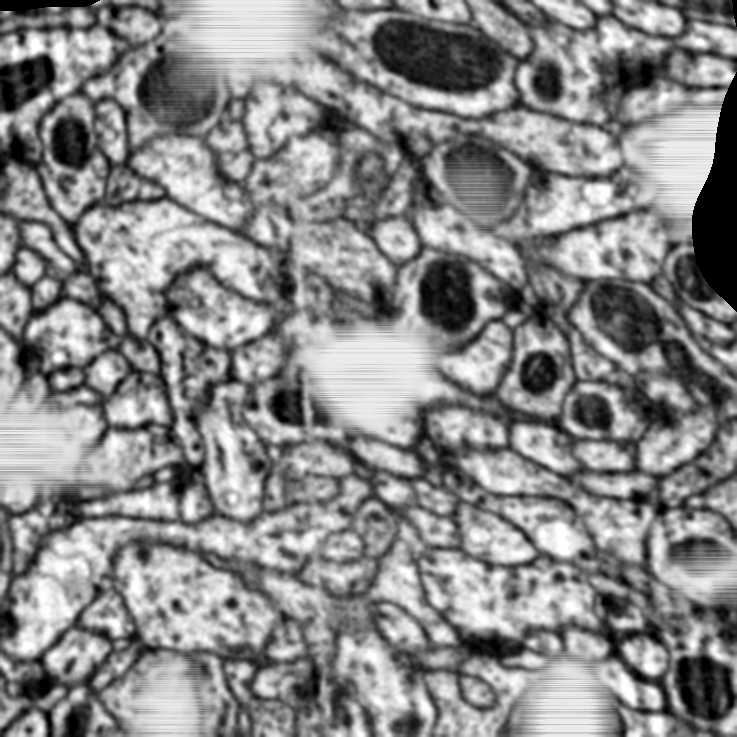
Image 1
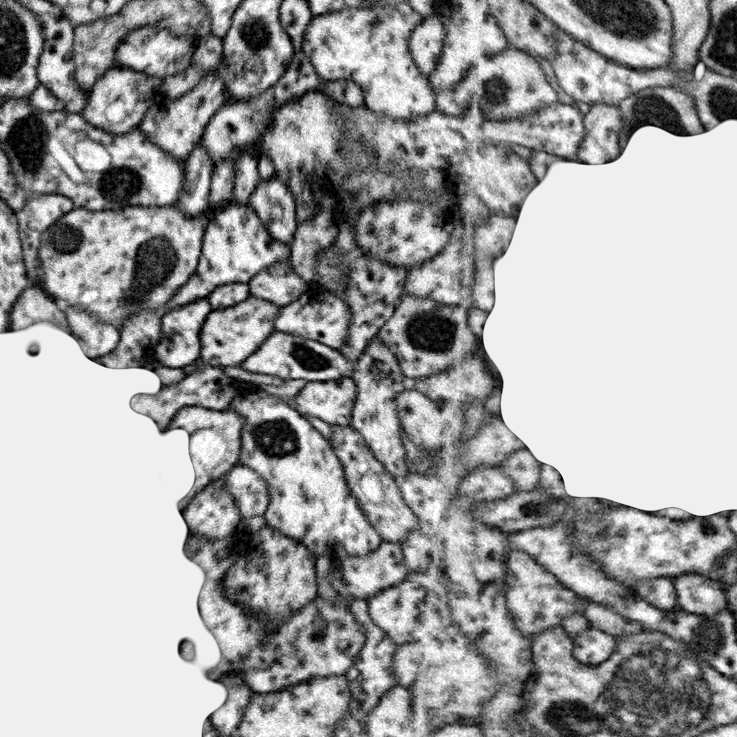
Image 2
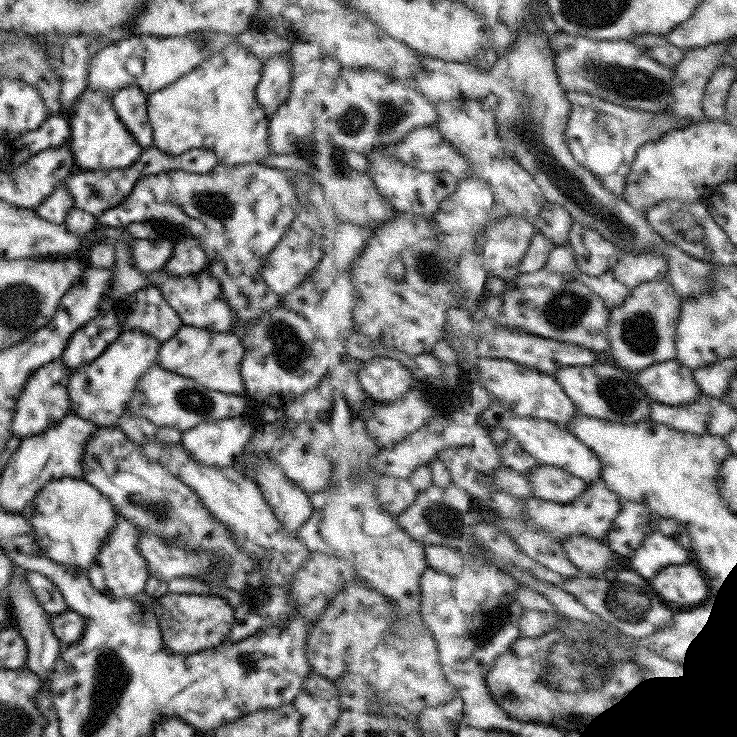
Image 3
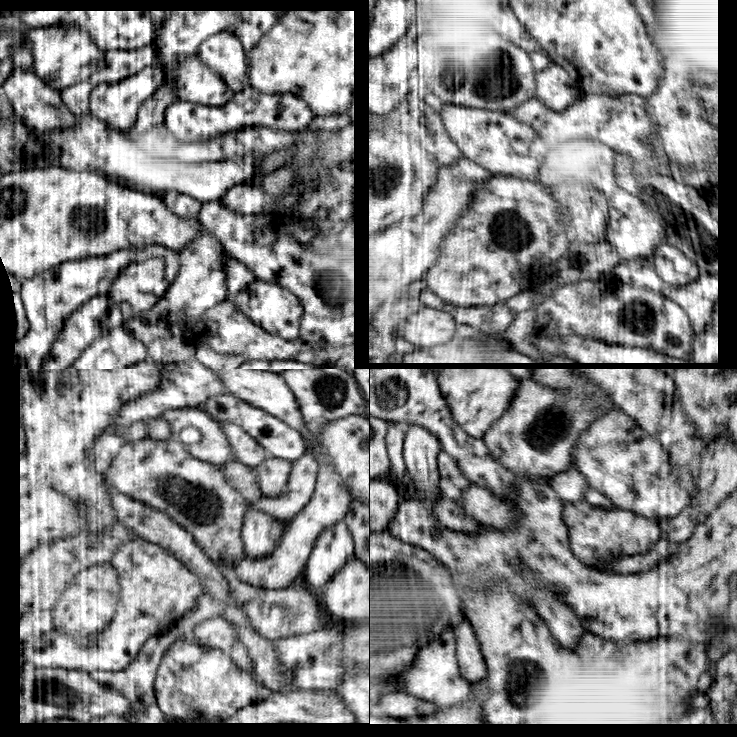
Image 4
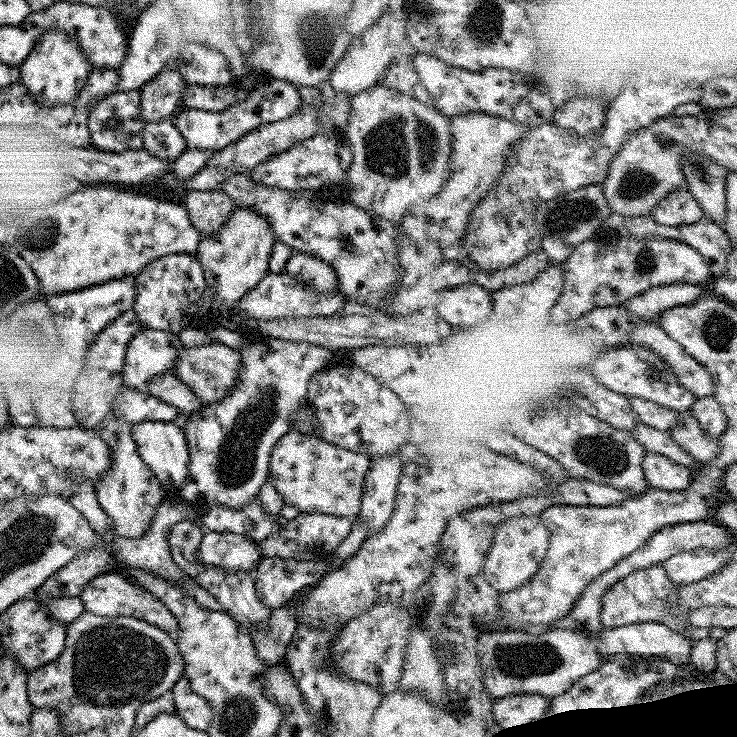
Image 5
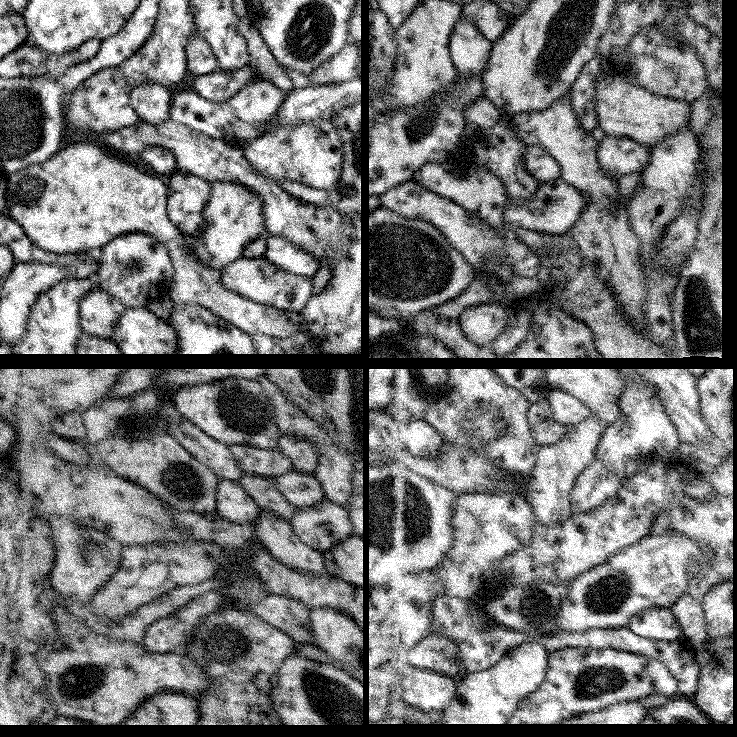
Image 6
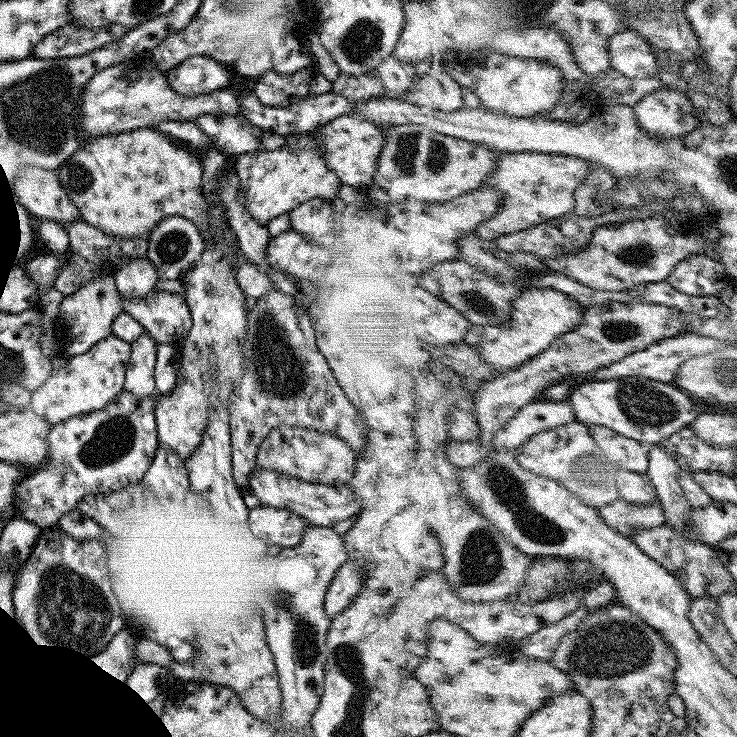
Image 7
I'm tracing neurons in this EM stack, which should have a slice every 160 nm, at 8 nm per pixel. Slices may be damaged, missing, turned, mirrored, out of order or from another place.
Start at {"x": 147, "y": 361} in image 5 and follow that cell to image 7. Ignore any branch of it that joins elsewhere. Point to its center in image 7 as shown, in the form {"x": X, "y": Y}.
{"x": 137, "y": 279}

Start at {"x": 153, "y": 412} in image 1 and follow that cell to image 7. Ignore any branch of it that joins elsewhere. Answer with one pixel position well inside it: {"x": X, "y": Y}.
{"x": 314, "y": 218}

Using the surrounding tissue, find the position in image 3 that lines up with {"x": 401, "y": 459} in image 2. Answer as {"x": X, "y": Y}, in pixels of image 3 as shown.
{"x": 299, "y": 496}

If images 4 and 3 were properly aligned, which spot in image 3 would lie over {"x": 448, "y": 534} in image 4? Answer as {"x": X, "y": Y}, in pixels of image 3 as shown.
{"x": 58, "y": 656}

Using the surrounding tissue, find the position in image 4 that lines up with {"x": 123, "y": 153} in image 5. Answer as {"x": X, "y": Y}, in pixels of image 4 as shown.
{"x": 121, "y": 134}

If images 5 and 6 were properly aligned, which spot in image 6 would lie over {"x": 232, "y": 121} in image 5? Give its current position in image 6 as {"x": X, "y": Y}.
{"x": 221, "y": 107}

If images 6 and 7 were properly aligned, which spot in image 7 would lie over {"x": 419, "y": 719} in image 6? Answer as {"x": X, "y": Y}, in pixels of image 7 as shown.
{"x": 439, "y": 351}

